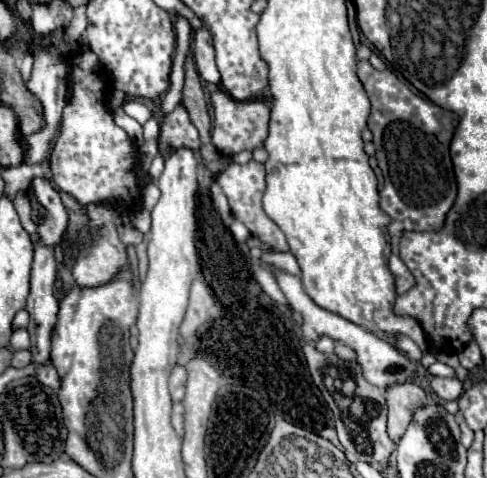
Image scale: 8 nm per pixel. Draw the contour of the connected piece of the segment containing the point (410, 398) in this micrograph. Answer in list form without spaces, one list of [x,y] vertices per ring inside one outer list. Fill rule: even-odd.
[[[406,381],[386,387],[384,397],[388,405],[388,435],[396,441],[404,433],[408,419],[412,419],[412,411],[426,403],[426,393],[418,383]]]

